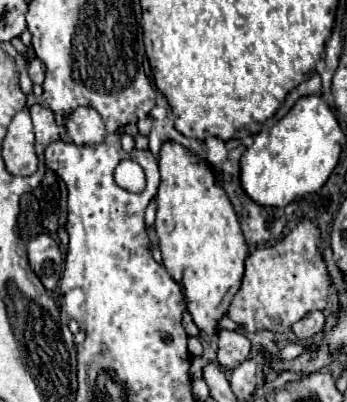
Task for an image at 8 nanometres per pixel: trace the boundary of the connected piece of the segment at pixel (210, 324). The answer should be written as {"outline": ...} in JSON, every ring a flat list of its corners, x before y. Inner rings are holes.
{"outline":[[164,141,158,163,160,163,160,187,156,195,156,205,158,205,156,233,160,237,164,267,172,275,172,279,182,287,188,311,198,329,206,333,216,333,218,319,226,315,232,297,240,289,240,281,244,275,244,259,248,257,248,245,244,241,240,221,232,209,232,203,228,201,222,183,216,181,216,173,196,153,192,153,190,149,186,149,176,141]]}

